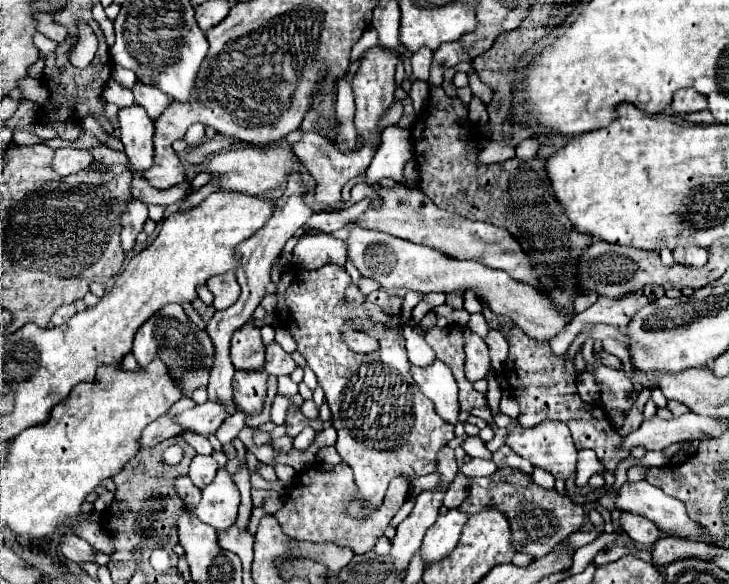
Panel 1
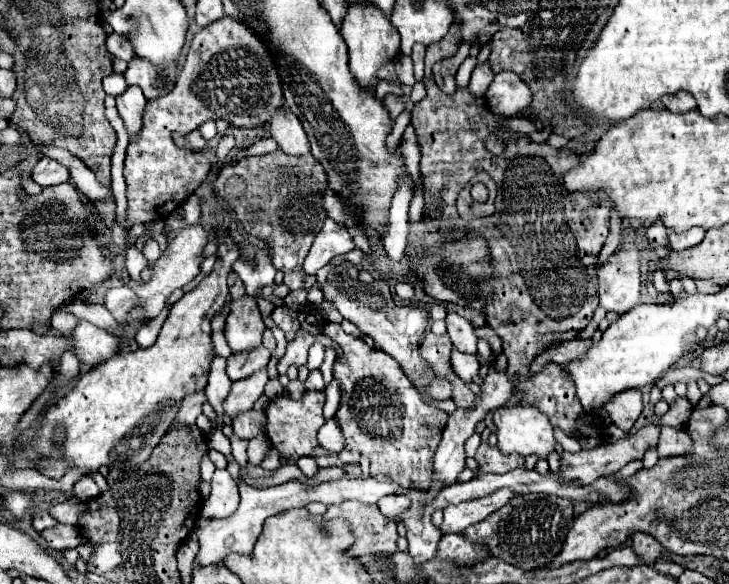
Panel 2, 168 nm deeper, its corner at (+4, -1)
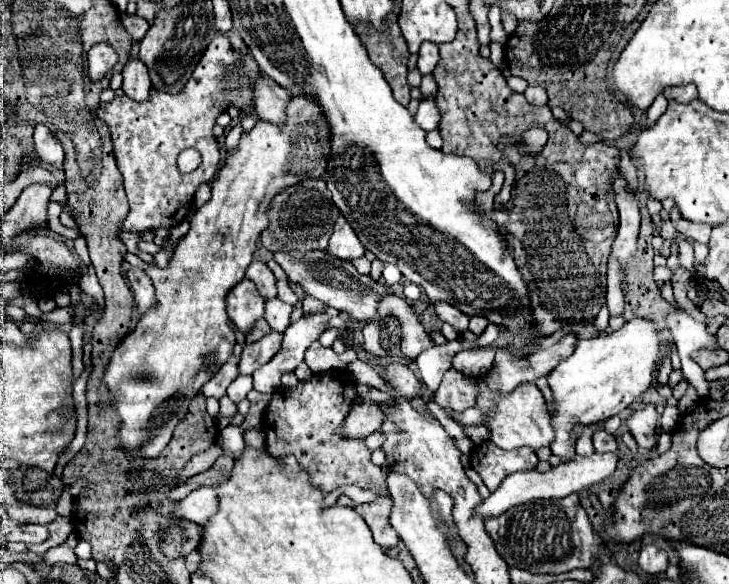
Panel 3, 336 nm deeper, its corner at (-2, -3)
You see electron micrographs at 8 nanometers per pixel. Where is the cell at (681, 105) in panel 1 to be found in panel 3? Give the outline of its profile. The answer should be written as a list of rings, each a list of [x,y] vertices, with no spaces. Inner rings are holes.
[[[694,83],[690,85],[682,85],[682,87],[666,87],[664,89],[664,97],[668,101],[678,101],[678,103],[688,103],[698,99],[698,91],[694,87]]]

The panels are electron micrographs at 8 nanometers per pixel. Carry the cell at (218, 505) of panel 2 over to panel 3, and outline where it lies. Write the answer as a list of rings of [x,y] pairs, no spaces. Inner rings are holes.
[[[228,425],[220,431],[220,437],[218,437],[218,445],[226,451],[232,451],[234,455],[242,453],[242,447],[244,447],[244,439],[242,439],[242,427],[240,425]]]

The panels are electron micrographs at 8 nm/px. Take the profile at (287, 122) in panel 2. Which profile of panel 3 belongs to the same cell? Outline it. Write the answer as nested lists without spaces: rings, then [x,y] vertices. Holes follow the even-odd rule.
[[[260,75],[252,85],[254,95],[254,111],[260,119],[270,123],[284,123],[286,119],[286,103],[290,101],[290,95],[284,87],[278,87],[274,79],[268,75]]]

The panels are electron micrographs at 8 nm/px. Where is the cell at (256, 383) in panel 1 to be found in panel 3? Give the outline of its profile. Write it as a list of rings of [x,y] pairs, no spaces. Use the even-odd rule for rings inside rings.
[[[270,331],[270,335],[264,335],[256,343],[244,345],[240,367],[238,367],[240,375],[252,375],[252,371],[268,363],[280,351],[280,345],[282,345],[282,333],[278,331]]]

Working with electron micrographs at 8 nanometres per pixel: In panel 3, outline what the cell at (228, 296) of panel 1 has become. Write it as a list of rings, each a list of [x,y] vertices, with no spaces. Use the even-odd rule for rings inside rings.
[[[252,261],[252,265],[246,271],[246,277],[256,283],[264,301],[276,297],[276,279],[274,279],[274,273],[266,267],[264,261]]]

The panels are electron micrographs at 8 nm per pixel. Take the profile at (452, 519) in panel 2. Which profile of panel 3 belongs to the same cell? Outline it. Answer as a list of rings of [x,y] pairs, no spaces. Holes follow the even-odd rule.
[[[594,453],[590,457],[576,455],[572,461],[560,463],[558,467],[552,467],[546,473],[538,473],[538,471],[512,473],[502,481],[502,485],[494,493],[490,493],[490,497],[486,497],[478,505],[476,513],[482,515],[482,517],[494,517],[494,515],[502,515],[504,511],[508,511],[510,507],[514,507],[518,503],[526,503],[526,501],[532,501],[532,499],[552,499],[552,497],[558,499],[558,497],[566,497],[570,493],[578,493],[582,489],[588,489],[594,483],[600,483],[608,475],[612,475],[614,469],[616,469],[616,463],[618,463],[616,453],[604,453],[604,455]]]

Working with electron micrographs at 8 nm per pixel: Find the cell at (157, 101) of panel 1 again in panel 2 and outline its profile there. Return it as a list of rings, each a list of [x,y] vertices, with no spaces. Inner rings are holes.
[[[134,57],[124,73],[124,79],[128,85],[138,85],[148,101],[154,97],[160,97],[164,93],[164,89],[162,89],[164,85],[160,81],[158,71],[152,65],[148,65],[148,61],[144,61],[144,59]]]

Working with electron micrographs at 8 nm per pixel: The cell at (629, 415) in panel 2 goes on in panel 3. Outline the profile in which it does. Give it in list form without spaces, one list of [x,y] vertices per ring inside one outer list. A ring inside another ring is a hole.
[[[642,405],[626,419],[630,433],[636,443],[644,449],[654,449],[658,445],[658,413],[654,405]]]

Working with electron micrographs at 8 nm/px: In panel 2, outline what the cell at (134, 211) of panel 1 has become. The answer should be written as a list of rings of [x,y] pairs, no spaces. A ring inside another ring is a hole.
[[[48,147],[44,155],[50,157],[50,159],[60,161],[62,165],[66,165],[66,167],[70,169],[72,183],[74,183],[74,185],[78,187],[78,191],[80,191],[82,195],[86,195],[88,199],[92,199],[92,201],[106,201],[106,199],[112,195],[112,189],[106,187],[104,183],[100,183],[100,181],[96,179],[96,175],[94,175],[90,169],[86,169],[86,167],[82,165],[82,161],[76,159],[74,155],[70,155],[66,149]]]

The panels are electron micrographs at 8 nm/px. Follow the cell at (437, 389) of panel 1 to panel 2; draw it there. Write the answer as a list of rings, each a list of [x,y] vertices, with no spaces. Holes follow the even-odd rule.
[[[324,267],[316,273],[316,279],[320,283],[320,289],[324,291],[324,297],[334,301],[336,309],[340,311],[340,315],[348,321],[352,321],[362,333],[374,337],[374,343],[378,349],[386,351],[388,355],[392,355],[398,365],[402,367],[404,375],[414,383],[414,387],[424,395],[424,397],[432,397],[438,401],[450,399],[452,395],[452,387],[448,383],[446,377],[440,377],[438,373],[432,373],[432,369],[428,369],[428,365],[424,365],[424,359],[420,357],[418,345],[422,341],[422,335],[428,331],[430,327],[430,317],[426,309],[418,309],[418,307],[398,307],[392,301],[390,295],[390,287],[386,281],[376,279],[372,283],[360,283],[358,279],[346,279],[346,269],[338,269],[336,267]]]

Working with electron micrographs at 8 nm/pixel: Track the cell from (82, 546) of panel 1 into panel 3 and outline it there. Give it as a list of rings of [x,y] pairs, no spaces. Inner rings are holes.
[[[20,525],[8,535],[8,541],[24,541],[24,543],[42,543],[46,539],[48,527],[44,525]]]

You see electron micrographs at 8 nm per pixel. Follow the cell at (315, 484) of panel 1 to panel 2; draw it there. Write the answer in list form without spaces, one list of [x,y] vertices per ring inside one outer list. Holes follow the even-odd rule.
[[[357,500],[342,501],[340,505],[328,505],[324,521],[342,517],[348,521],[354,545],[346,549],[350,557],[364,557],[372,553],[394,553],[396,549],[396,523],[384,517],[378,505],[364,505]]]

